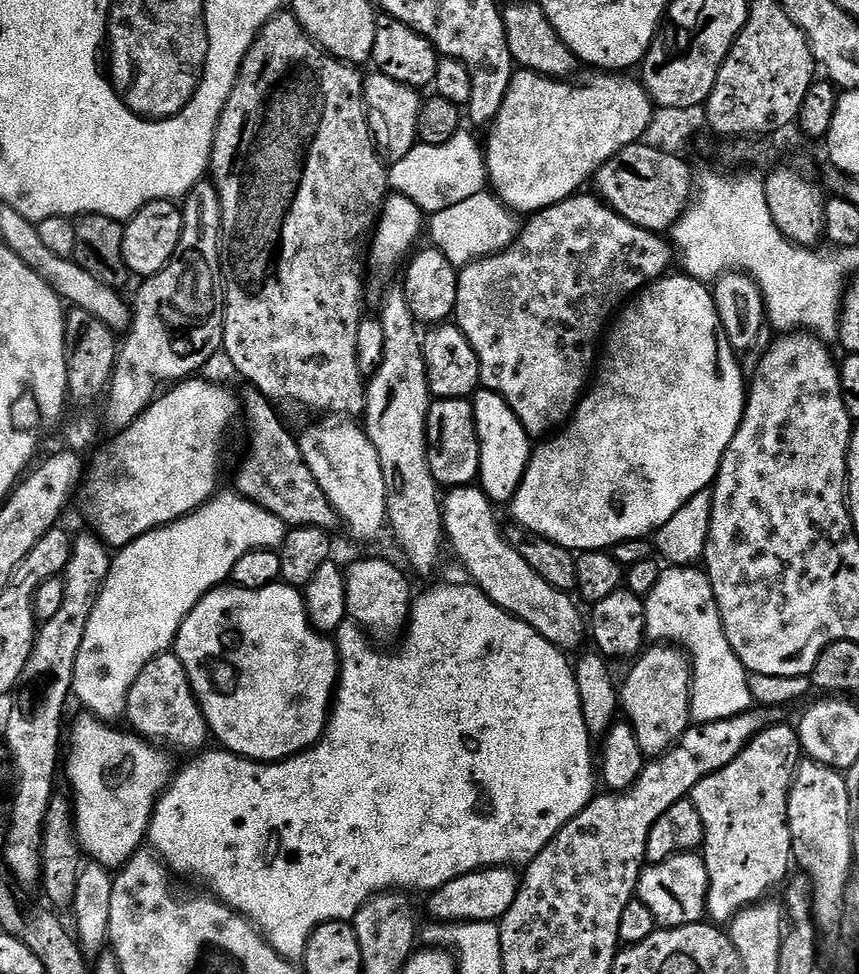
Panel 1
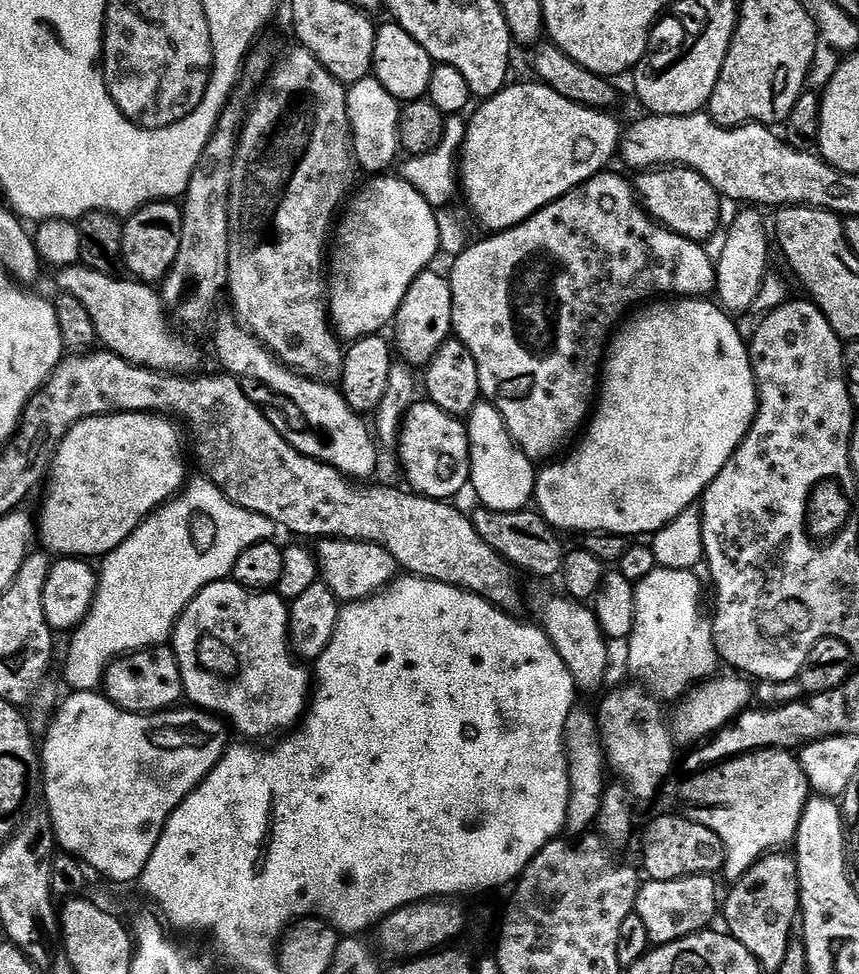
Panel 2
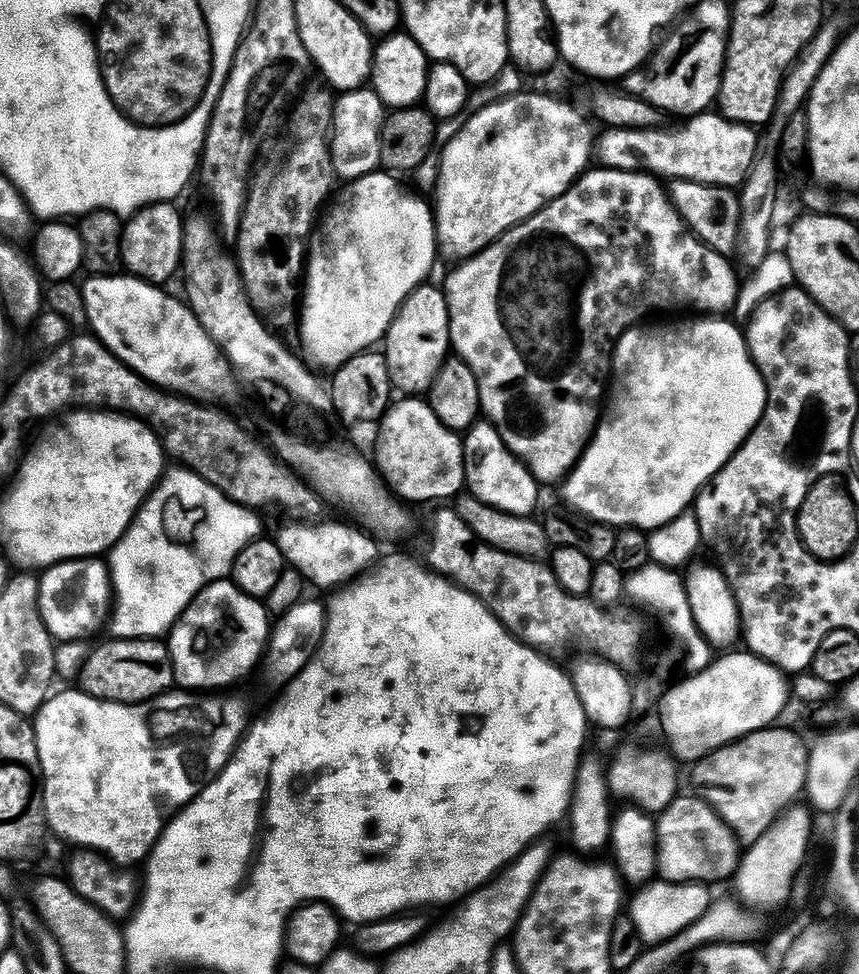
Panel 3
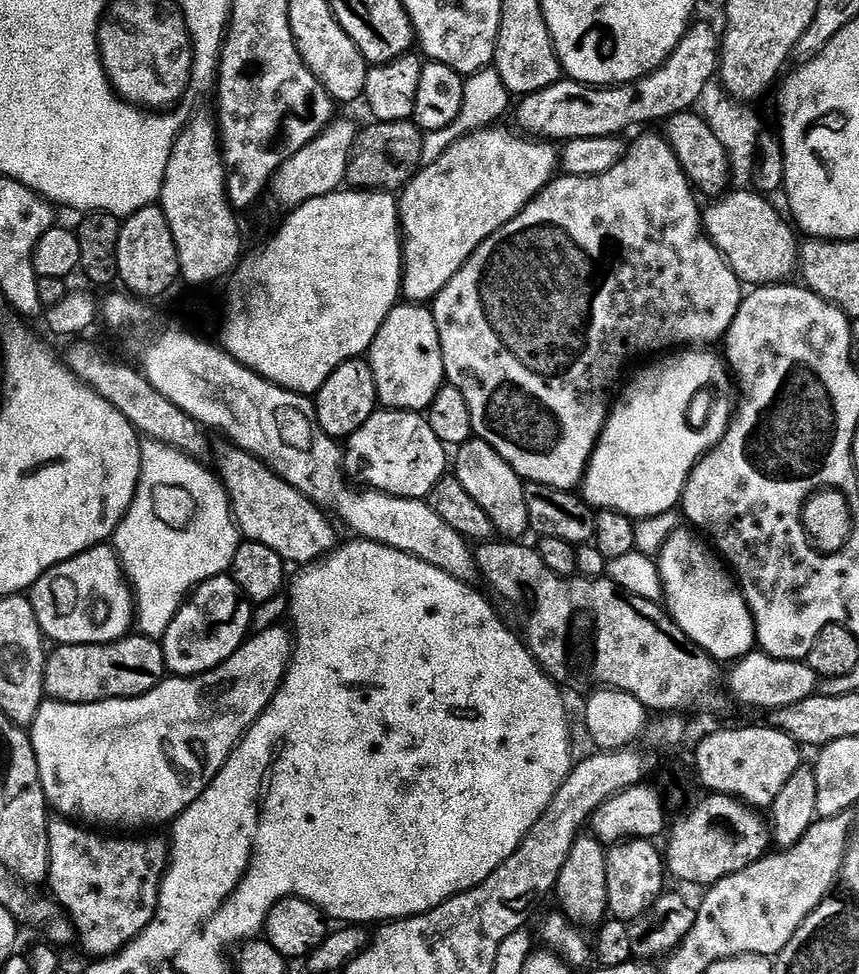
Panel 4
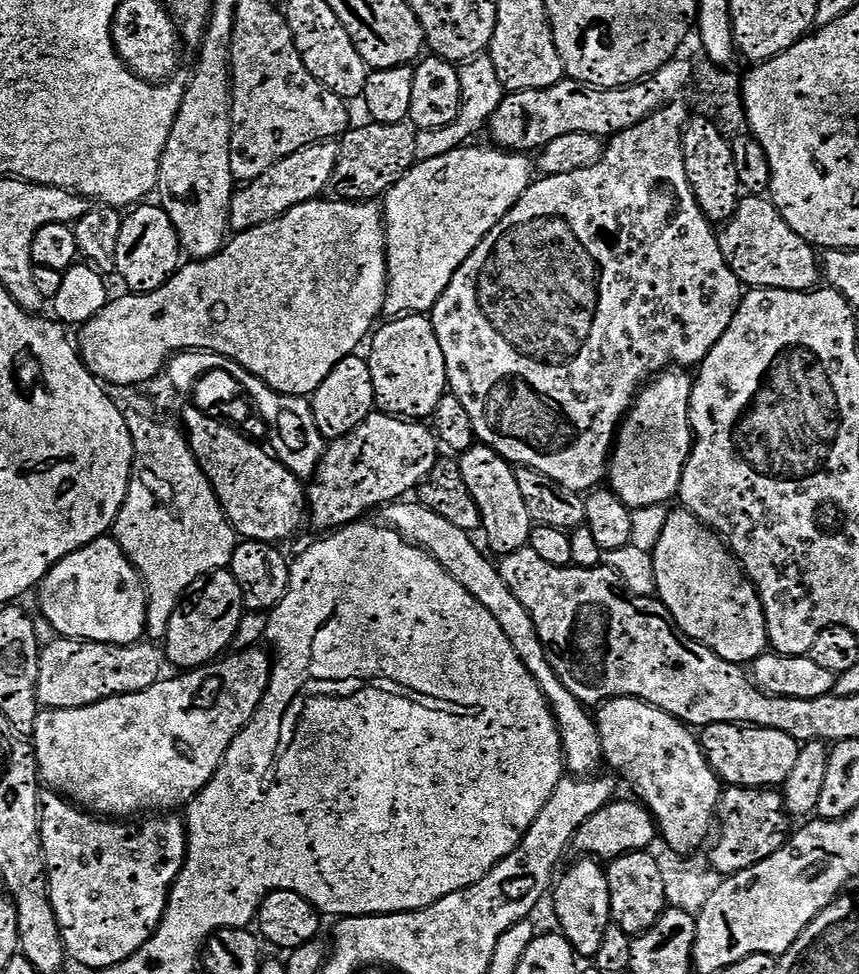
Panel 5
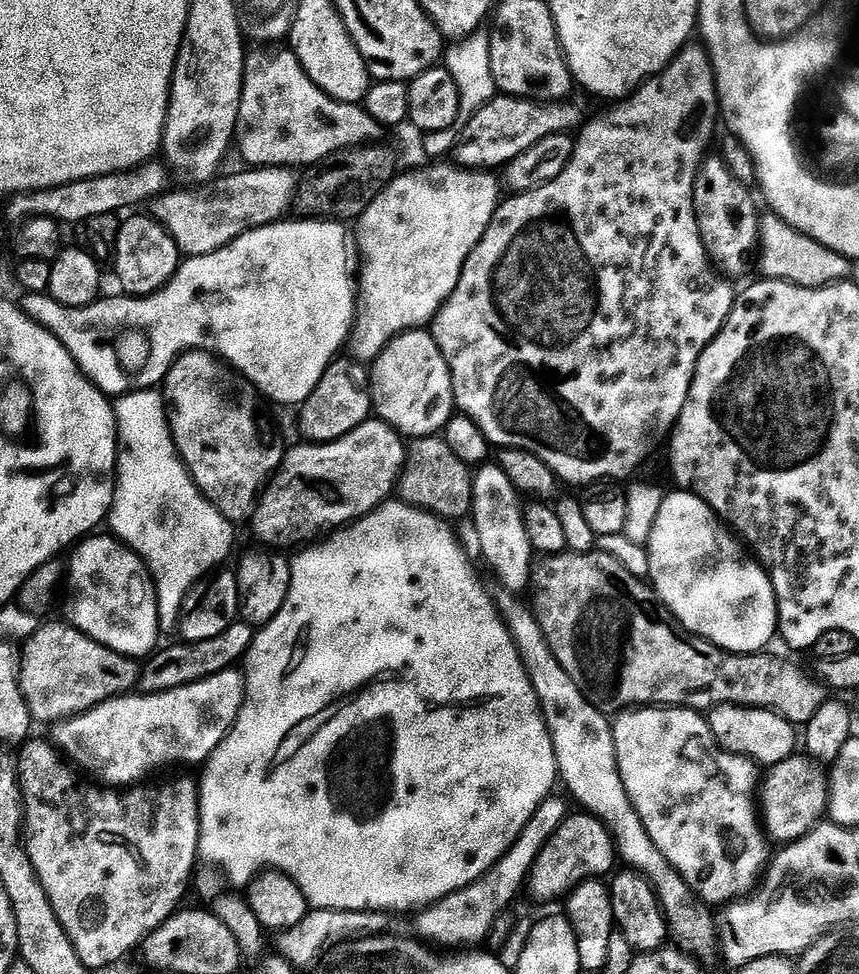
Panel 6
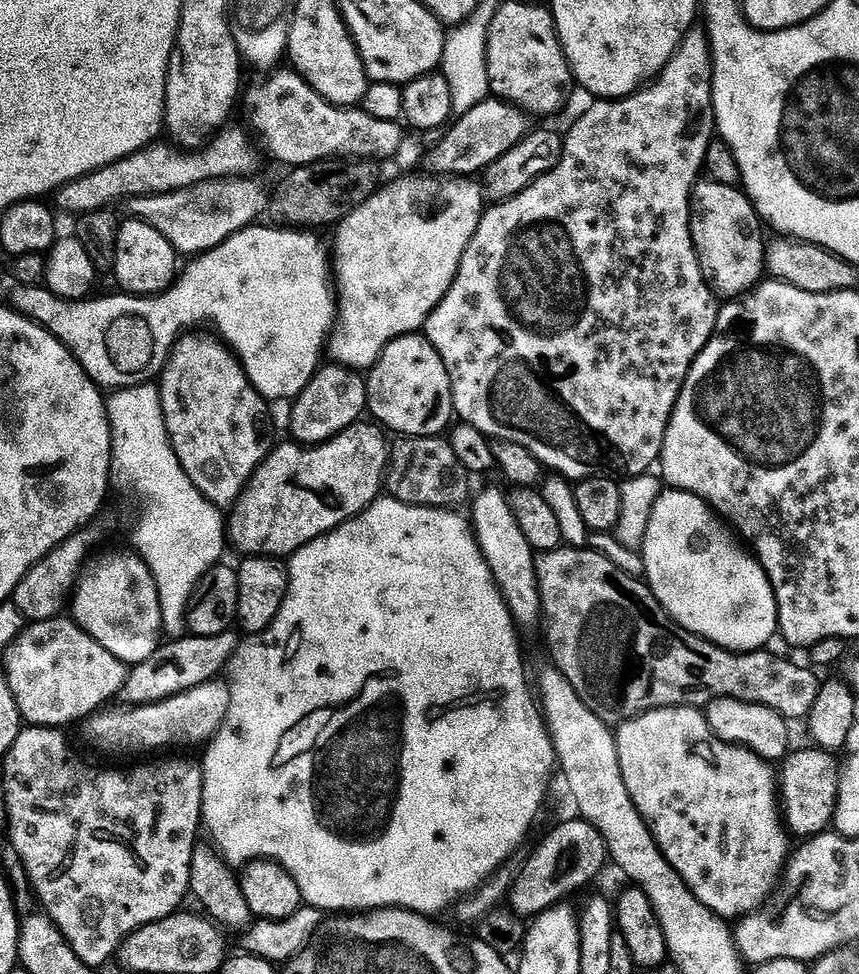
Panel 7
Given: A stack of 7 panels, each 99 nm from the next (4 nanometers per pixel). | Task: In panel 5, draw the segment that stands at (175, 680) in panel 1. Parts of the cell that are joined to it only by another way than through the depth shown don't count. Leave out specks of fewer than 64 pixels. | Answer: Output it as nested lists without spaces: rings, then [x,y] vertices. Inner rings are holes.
[[[52,638],[43,645],[36,683],[36,702],[41,709],[85,708],[111,696],[129,696],[154,686],[161,679],[162,652],[152,642],[95,644],[89,640]]]

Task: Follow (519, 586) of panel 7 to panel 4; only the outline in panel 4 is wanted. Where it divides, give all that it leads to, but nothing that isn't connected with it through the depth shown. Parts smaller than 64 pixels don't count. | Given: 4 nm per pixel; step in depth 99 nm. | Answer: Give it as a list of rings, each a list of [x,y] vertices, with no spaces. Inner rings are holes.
[[[475,438],[459,445],[454,452],[454,475],[462,486],[466,486],[466,494],[470,494],[470,498],[474,498],[474,502],[478,502],[486,514],[490,514],[501,537],[520,538],[523,532],[529,531],[525,481],[502,459],[498,450],[494,450],[494,446]]]

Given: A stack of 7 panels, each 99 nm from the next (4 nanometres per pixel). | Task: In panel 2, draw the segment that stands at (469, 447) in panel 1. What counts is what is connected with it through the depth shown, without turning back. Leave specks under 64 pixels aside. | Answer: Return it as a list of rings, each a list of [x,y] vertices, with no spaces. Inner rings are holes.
[[[431,402],[413,404],[406,427],[399,441],[400,460],[404,463],[407,487],[413,493],[429,500],[451,501],[470,484],[470,450],[468,449],[468,425],[459,416],[446,414]]]

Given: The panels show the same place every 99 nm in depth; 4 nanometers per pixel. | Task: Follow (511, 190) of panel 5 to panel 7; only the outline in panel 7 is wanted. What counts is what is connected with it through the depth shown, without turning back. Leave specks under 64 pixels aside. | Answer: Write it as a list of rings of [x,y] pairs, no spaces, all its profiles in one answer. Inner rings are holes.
[[[426,174],[424,176],[412,176],[409,180],[396,180],[393,184],[385,183],[365,204],[358,206],[358,210],[351,212],[347,218],[341,220],[336,232],[336,264],[334,260],[334,284],[340,287],[338,290],[338,315],[334,320],[334,327],[330,332],[330,339],[326,344],[327,355],[332,355],[337,365],[349,370],[368,370],[376,363],[376,359],[384,353],[384,348],[391,340],[397,340],[400,336],[411,336],[419,333],[428,323],[428,315],[440,304],[440,300],[450,290],[450,286],[456,277],[456,271],[460,269],[460,263],[468,244],[472,241],[472,235],[476,233],[476,227],[480,224],[480,217],[485,211],[486,202],[480,191],[477,181],[472,178],[435,178]]]

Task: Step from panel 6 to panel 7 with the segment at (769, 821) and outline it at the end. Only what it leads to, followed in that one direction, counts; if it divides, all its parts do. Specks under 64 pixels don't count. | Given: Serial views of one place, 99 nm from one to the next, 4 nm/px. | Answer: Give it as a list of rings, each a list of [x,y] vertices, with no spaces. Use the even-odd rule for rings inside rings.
[[[825,749],[793,751],[785,757],[780,769],[780,798],[787,827],[793,835],[811,838],[821,835],[835,819],[837,795],[840,792],[840,764]]]

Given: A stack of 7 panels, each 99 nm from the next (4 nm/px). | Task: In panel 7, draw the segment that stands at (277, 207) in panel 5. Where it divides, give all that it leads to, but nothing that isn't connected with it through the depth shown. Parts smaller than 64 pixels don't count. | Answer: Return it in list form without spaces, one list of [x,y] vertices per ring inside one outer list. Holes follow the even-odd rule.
[[[225,178],[193,188],[182,188],[179,192],[167,194],[149,194],[138,196],[127,201],[133,217],[144,220],[158,234],[162,234],[172,243],[177,253],[192,252],[203,254],[229,240],[236,232],[253,227],[259,214],[266,208],[266,192],[256,182],[245,182],[243,179]]]

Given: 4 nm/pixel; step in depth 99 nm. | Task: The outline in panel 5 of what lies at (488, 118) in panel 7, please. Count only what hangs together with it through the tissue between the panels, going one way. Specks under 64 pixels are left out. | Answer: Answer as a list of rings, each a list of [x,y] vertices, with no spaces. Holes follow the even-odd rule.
[[[672,59],[647,80],[624,88],[594,88],[581,80],[565,78],[547,90],[507,93],[490,121],[491,143],[506,152],[532,154],[554,142],[554,138],[562,138],[562,134],[614,137],[679,97],[676,95],[687,86],[692,76],[691,66],[680,59]]]

